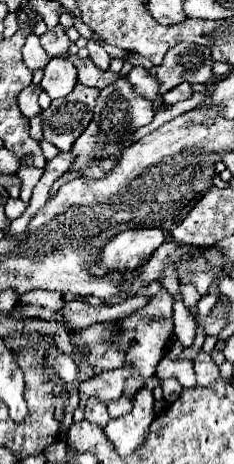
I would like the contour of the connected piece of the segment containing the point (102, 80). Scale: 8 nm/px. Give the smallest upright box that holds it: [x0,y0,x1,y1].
[62,54,120,90]

